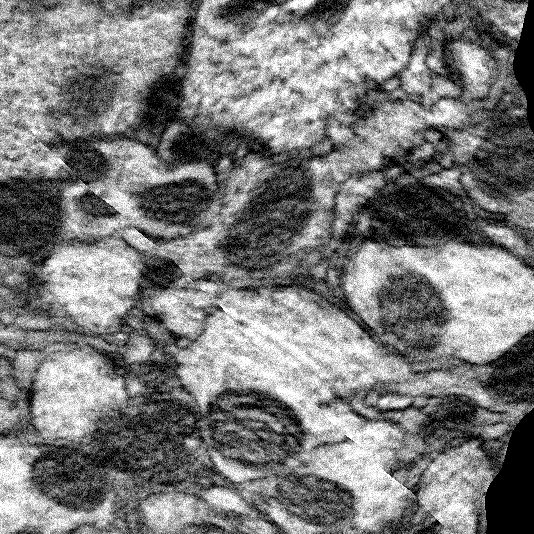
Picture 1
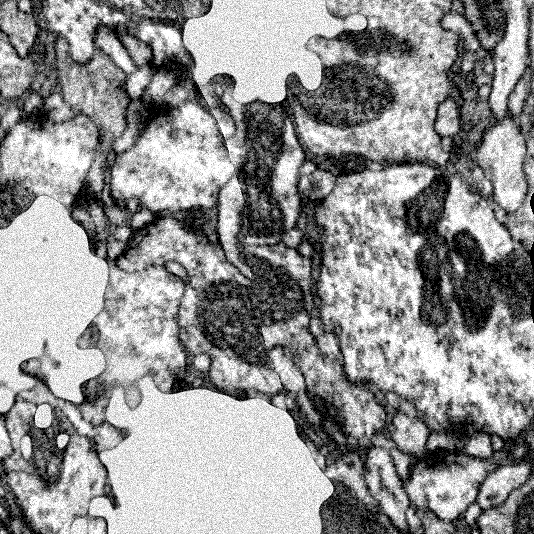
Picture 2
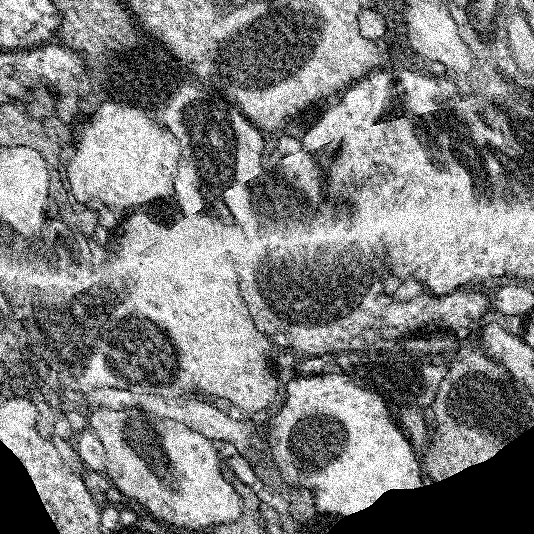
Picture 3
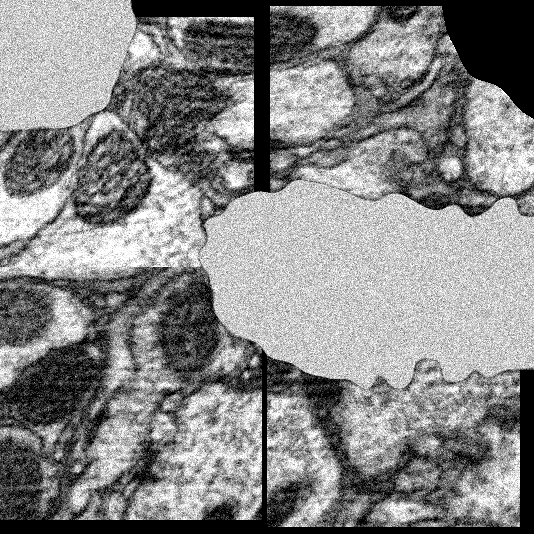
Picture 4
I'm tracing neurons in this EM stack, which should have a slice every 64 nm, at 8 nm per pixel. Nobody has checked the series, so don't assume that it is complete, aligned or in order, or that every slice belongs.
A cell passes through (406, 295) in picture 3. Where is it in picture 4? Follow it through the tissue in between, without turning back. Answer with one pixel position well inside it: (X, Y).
(162, 428)

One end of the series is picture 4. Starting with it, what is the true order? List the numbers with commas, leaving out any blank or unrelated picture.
4, 1, 2, 3

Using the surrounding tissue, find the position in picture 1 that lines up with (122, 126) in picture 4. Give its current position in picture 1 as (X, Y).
(214, 453)

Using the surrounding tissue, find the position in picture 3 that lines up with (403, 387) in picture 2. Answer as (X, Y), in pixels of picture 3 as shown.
(499, 267)

